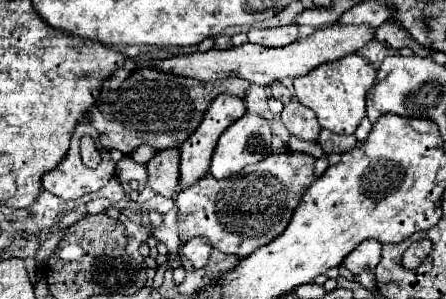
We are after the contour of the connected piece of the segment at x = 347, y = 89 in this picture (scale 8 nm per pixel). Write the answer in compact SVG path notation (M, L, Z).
M353 53L331 63L323 63L311 73L293 79L293 87L299 103L315 111L323 129L341 135L351 135L365 117L365 93L375 83L375 75L377 71L373 63L367 57Z

